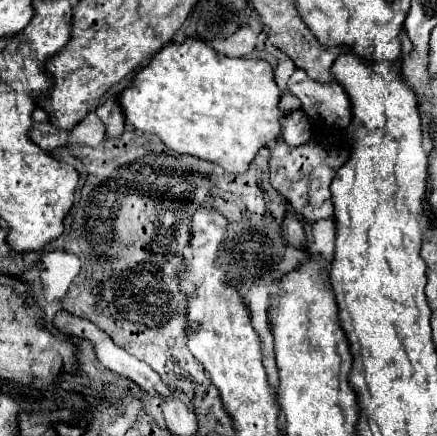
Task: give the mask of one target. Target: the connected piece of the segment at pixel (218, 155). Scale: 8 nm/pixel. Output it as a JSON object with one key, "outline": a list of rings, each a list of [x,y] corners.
{"outline":[[[189,37],[185,43],[169,43],[163,47],[147,67],[143,67],[131,83],[119,93],[123,113],[135,129],[157,135],[169,149],[193,155],[221,165],[233,175],[241,175],[249,169],[261,147],[271,147],[283,137],[281,117],[287,111],[279,109],[281,89],[275,83],[273,67],[263,59],[231,59],[217,53],[207,41]]]}

